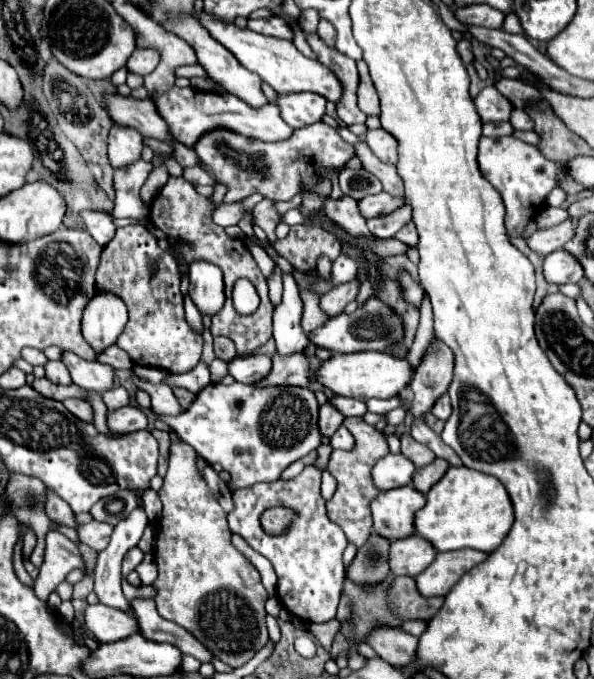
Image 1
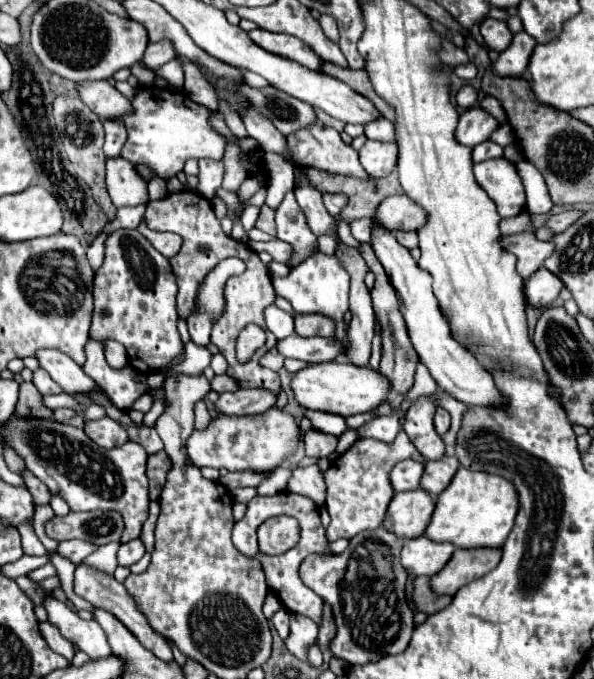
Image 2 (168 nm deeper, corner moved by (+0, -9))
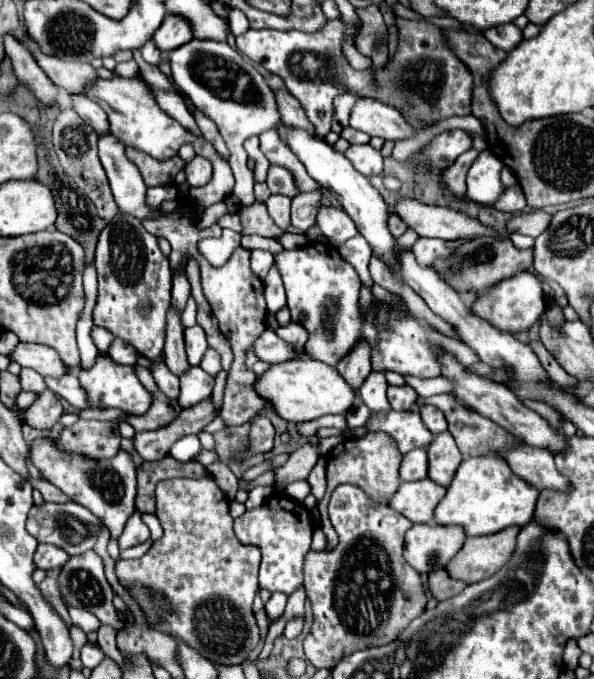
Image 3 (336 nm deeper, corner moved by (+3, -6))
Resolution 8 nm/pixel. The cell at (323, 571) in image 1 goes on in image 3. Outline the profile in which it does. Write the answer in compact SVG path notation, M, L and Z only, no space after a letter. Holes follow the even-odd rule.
M284 493L268 499L266 505L246 511L242 517L234 519L236 537L244 545L256 545L262 553L258 583L268 591L282 591L290 595L298 585L302 585L302 559L310 551L312 541L312 519L310 513Z

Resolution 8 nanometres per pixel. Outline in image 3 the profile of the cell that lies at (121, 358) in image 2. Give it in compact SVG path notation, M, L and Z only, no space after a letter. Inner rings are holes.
M92 327L90 335L92 335L92 339L94 339L98 351L100 351L100 353L106 353L108 347L110 347L110 343L112 343L110 331L104 331L104 327L102 327L102 329L100 329L100 327Z

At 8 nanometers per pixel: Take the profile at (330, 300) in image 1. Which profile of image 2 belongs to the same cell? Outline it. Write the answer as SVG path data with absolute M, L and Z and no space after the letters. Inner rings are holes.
M305 314L293 316L295 318L295 332L299 336L331 336L335 334L335 320L327 318L325 314Z

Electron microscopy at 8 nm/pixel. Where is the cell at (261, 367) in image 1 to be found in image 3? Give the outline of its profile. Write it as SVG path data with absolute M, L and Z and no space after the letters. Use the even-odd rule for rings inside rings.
M190 367L188 373L180 375L178 379L180 379L178 405L182 409L188 409L188 407L192 407L212 395L214 379L208 373L204 373L200 367Z

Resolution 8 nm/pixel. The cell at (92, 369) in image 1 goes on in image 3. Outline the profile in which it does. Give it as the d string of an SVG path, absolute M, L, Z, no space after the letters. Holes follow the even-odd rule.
M18 343L8 357L10 361L16 361L20 367L30 367L40 375L62 377L66 373L66 365L60 361L60 355L46 345Z

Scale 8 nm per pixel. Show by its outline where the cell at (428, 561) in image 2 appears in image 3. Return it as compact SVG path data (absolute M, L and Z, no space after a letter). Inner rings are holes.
M438 523L412 525L406 531L404 559L418 571L430 573L444 569L466 541L460 527L440 527Z

